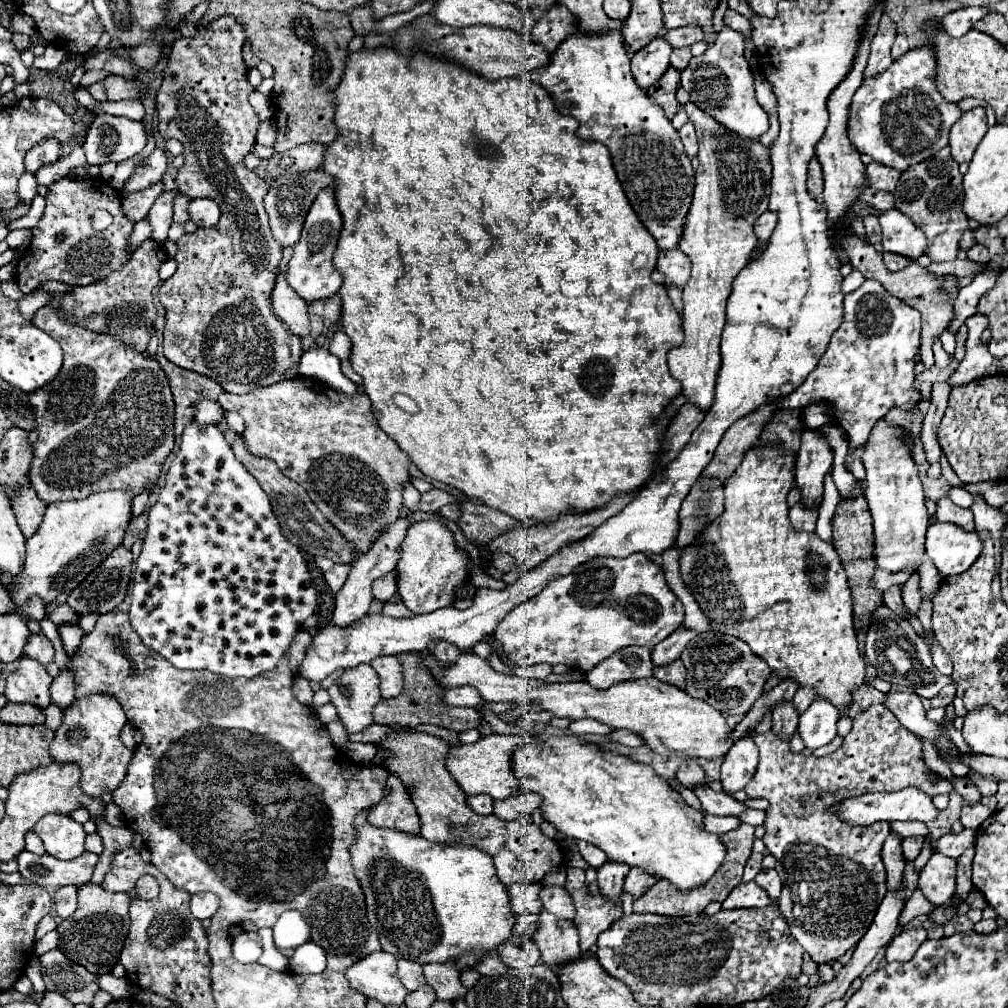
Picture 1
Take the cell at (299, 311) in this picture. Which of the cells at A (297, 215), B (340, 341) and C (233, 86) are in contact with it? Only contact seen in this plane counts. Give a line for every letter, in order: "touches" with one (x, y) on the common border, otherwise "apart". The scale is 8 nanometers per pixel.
A: apart
B: apart
C: touches (276, 314)

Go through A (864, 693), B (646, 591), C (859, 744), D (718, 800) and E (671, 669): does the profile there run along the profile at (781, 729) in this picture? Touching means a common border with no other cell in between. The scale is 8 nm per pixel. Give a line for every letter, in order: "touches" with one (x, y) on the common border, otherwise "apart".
A: apart
B: apart
C: touches (778, 736)
D: apart
E: apart

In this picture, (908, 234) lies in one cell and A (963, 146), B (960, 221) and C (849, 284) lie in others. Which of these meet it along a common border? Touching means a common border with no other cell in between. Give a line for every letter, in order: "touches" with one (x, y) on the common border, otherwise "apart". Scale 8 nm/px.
A: apart
B: touches (914, 225)
C: apart

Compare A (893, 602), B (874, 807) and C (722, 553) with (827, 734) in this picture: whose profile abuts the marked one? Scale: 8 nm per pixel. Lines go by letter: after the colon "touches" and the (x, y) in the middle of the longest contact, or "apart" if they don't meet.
A: apart
B: apart
C: touches (830, 703)

